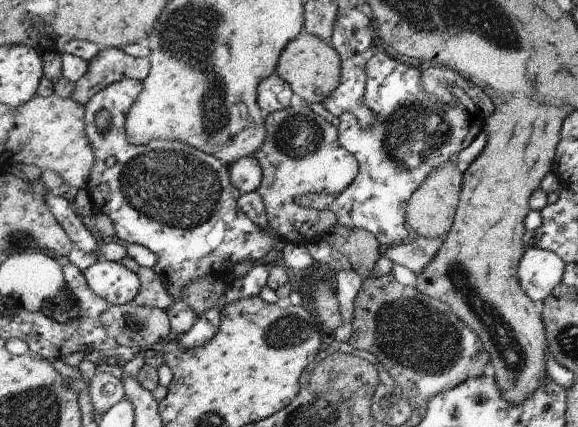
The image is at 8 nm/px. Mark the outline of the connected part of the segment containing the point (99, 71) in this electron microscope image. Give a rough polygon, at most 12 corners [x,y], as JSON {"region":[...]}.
{"region":[[101,49],[71,99],[87,105],[121,79],[144,81],[148,58]]}

